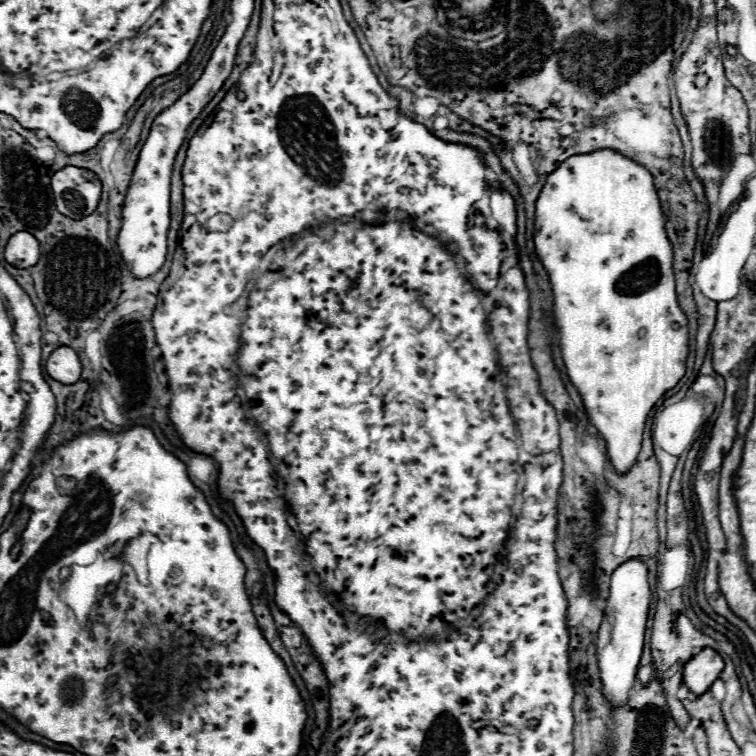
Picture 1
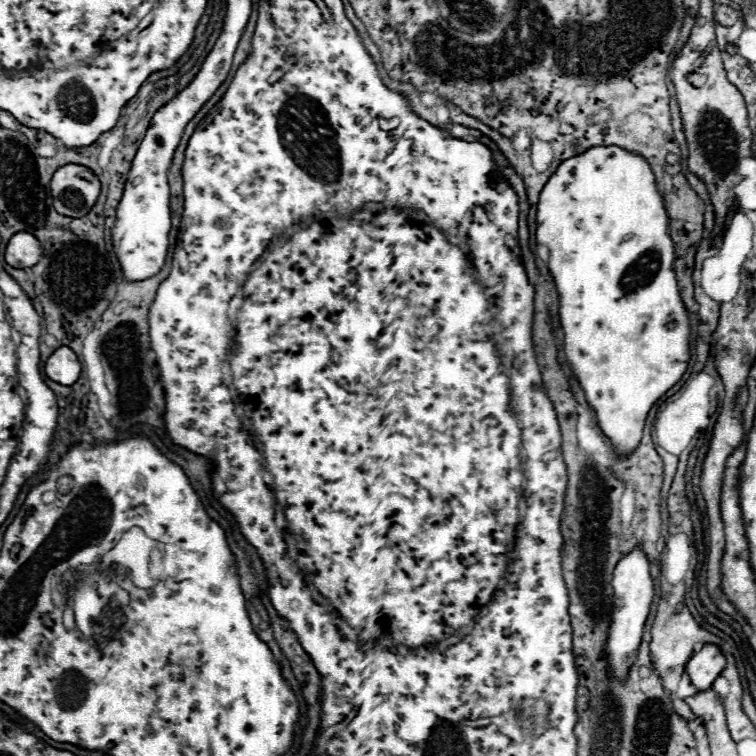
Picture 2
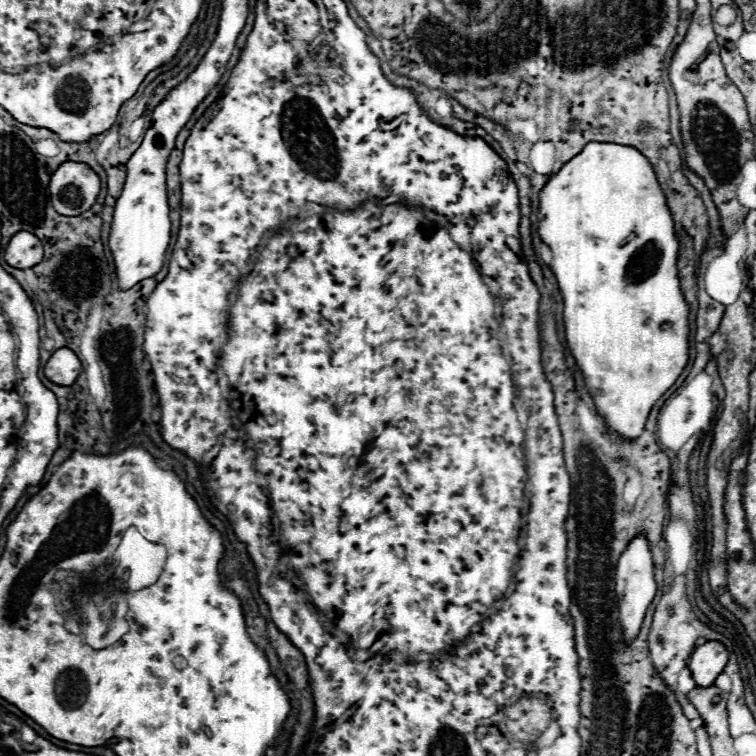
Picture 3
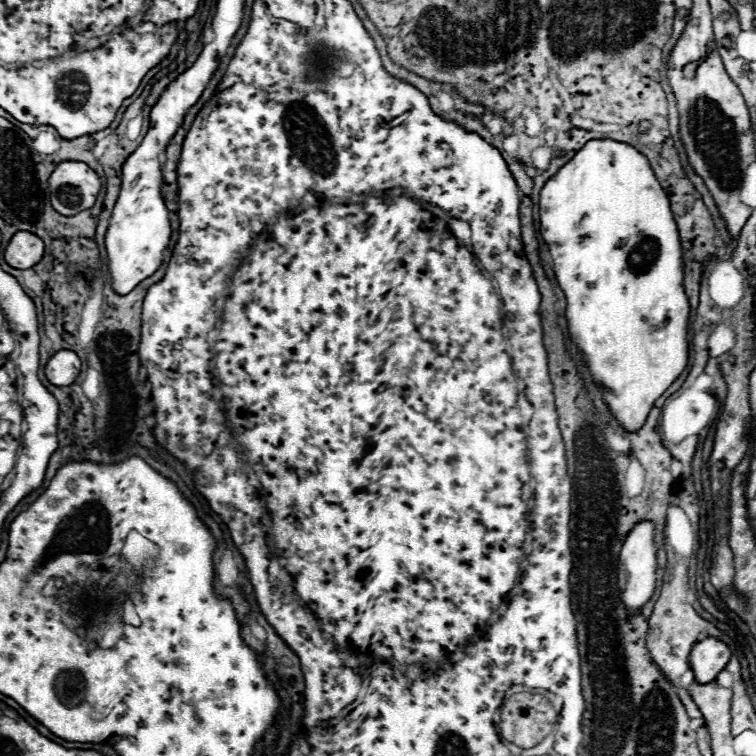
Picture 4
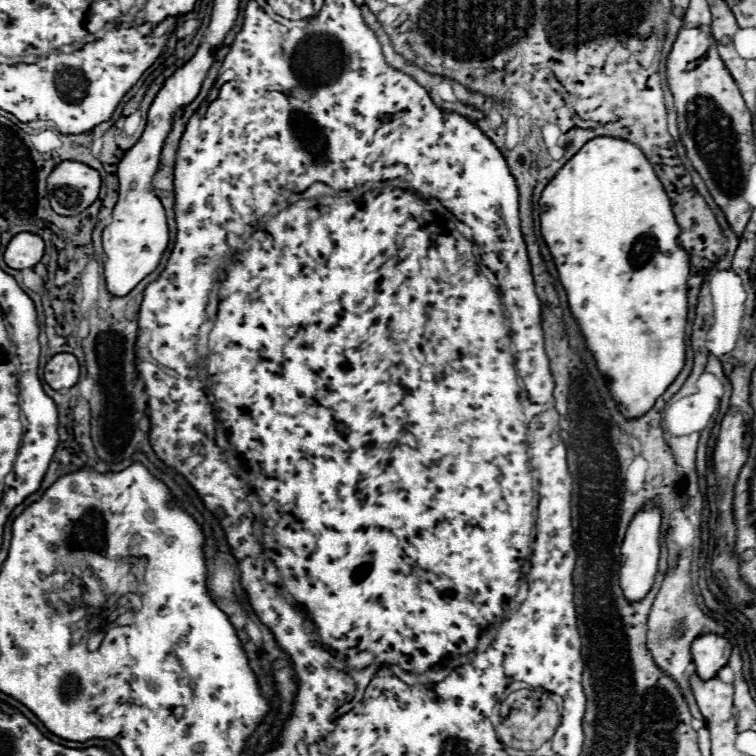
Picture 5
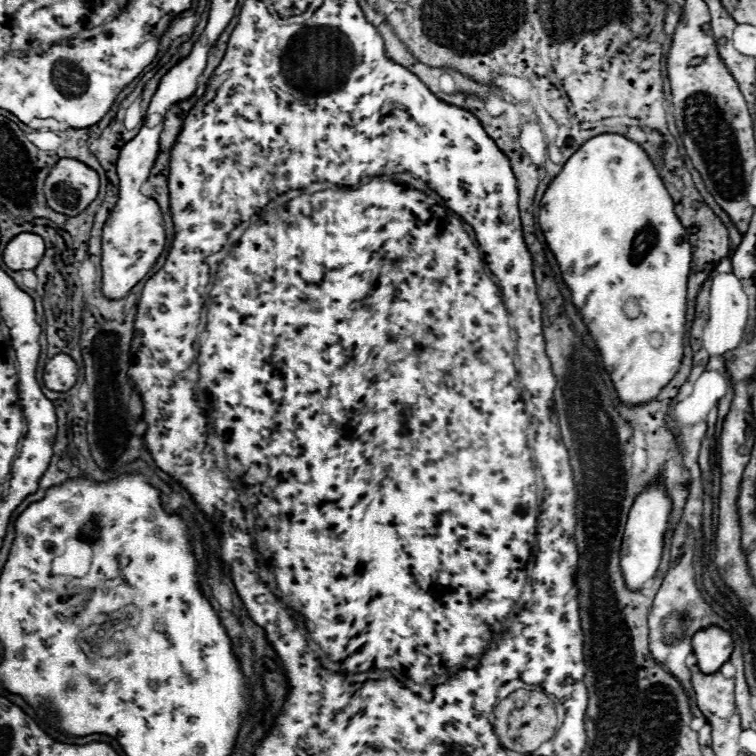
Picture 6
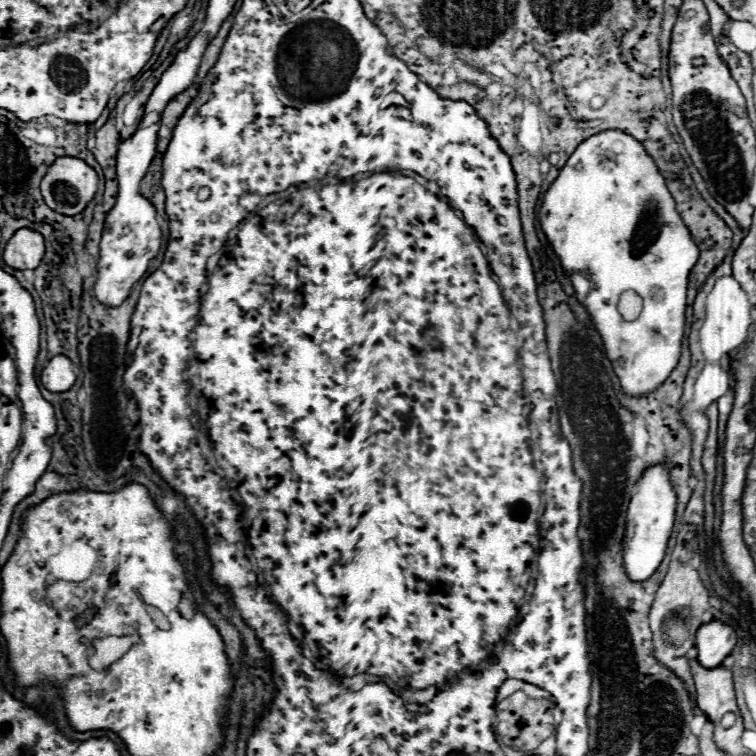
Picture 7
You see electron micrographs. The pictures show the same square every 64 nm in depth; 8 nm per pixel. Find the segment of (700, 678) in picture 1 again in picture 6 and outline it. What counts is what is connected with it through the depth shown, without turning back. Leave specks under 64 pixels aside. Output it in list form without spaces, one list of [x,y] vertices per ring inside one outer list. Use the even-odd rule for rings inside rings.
[[[712,626],[708,630],[700,630],[692,638],[692,648],[698,658],[698,668],[702,674],[714,674],[720,666],[730,658],[734,642],[728,632]]]

